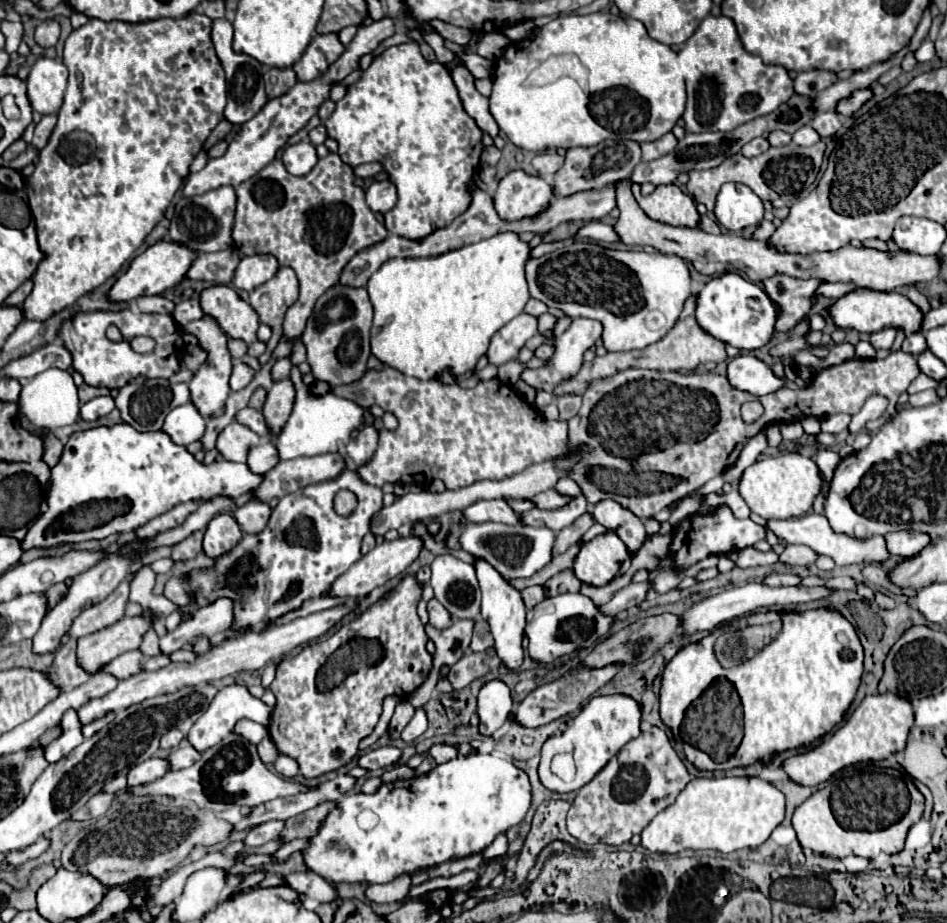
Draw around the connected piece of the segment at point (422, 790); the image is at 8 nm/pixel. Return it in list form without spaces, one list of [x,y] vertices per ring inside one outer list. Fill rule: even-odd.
[[[491,753],[457,755],[455,759],[437,765],[425,775],[383,783],[375,793],[349,795],[337,801],[335,807],[323,819],[317,835],[309,839],[309,845],[301,851],[303,863],[309,871],[321,875],[325,881],[339,883],[389,883],[399,875],[413,875],[419,869],[437,867],[445,861],[471,857],[489,847],[499,833],[507,833],[519,825],[531,807],[531,783],[523,769],[513,761]],[[361,813],[371,813],[371,825],[361,825]]]

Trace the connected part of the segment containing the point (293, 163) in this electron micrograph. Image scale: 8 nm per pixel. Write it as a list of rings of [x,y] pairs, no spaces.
[[[299,141],[295,145],[289,145],[283,151],[283,165],[295,177],[309,175],[309,171],[315,167],[317,161],[319,161],[319,157],[317,157],[315,145],[311,141]]]

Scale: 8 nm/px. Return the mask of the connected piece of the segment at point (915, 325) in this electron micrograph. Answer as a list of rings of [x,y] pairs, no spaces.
[[[863,287],[841,295],[833,305],[827,307],[827,313],[837,327],[855,329],[863,333],[875,333],[885,327],[897,327],[897,329],[905,329],[907,333],[913,333],[913,331],[919,331],[921,319],[923,319],[917,305],[913,305],[905,295],[897,291],[871,291]]]

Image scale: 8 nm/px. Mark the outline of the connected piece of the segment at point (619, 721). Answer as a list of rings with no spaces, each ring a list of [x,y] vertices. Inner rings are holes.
[[[603,695],[603,697],[591,697],[587,705],[579,711],[579,715],[571,721],[571,725],[559,735],[559,737],[549,737],[541,749],[541,763],[539,763],[539,779],[549,791],[557,793],[569,793],[575,789],[581,789],[585,783],[589,783],[603,767],[605,763],[617,755],[617,751],[635,739],[641,729],[641,705],[629,697],[629,695]],[[555,753],[571,753],[575,757],[577,765],[577,775],[571,783],[563,783],[559,777],[555,777],[549,771],[549,761]]]

